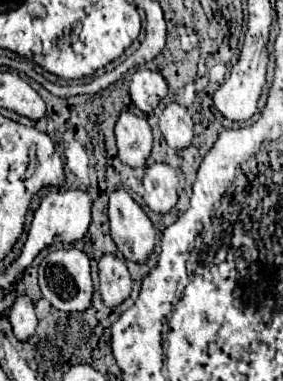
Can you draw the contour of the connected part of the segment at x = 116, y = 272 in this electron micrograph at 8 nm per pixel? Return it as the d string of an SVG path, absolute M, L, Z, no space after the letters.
M103 254L99 260L99 292L107 306L117 306L131 294L131 276L115 254Z

